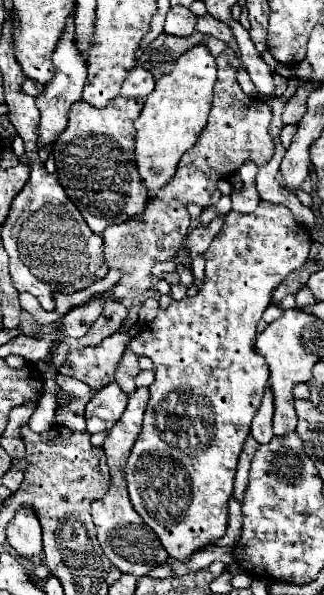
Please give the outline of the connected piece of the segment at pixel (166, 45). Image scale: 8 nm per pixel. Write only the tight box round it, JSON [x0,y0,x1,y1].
[139,34,227,80]

